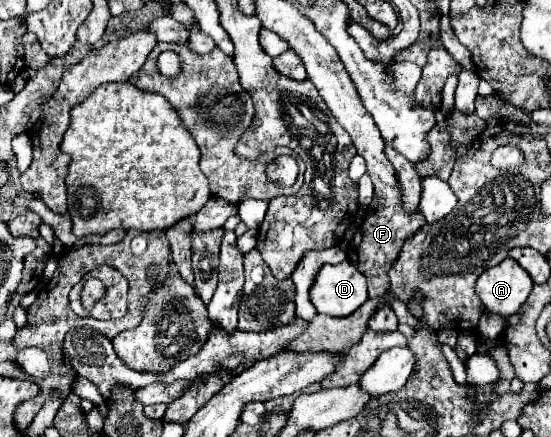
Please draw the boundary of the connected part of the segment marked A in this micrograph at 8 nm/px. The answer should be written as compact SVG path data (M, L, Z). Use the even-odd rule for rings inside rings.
M505 258L501 264L485 270L475 284L475 292L485 310L507 318L521 308L531 288L531 276L511 258Z

